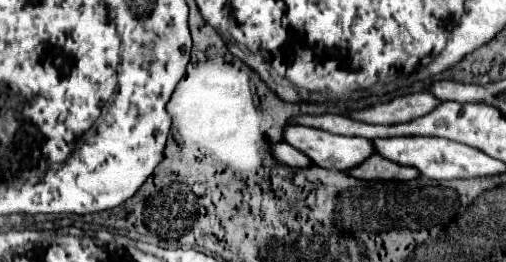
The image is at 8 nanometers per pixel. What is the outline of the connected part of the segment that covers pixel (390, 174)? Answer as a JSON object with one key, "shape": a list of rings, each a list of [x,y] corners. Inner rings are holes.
{"shape":[[[379,154],[369,156],[363,164],[347,170],[347,174],[361,178],[361,180],[411,180],[411,178],[419,176],[419,172],[415,168],[399,166],[395,162],[385,160]]]}

